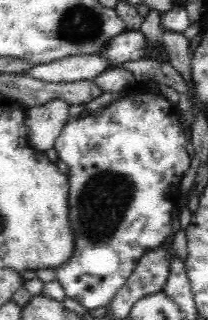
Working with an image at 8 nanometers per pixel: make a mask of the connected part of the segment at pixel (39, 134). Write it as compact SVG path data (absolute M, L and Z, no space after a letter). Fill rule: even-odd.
M49 99L43 105L26 110L27 135L35 151L54 147L57 136L65 127L70 105L62 99Z

